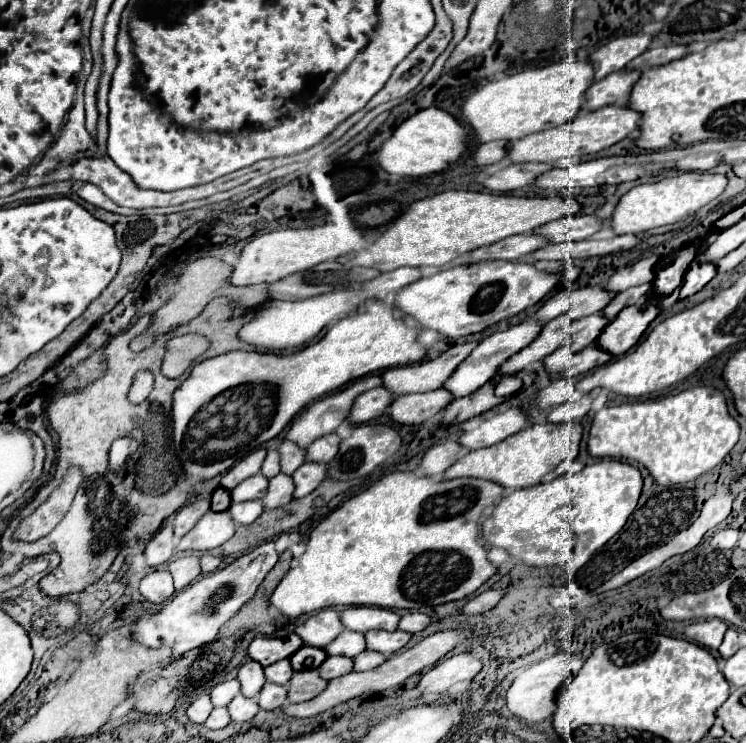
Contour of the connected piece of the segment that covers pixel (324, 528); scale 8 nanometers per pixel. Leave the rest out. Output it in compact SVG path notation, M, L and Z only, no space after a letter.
M389 473L365 491L347 499L329 517L325 517L307 541L307 549L297 567L281 579L271 605L285 617L299 617L335 605L371 605L383 609L421 609L425 605L443 605L465 599L493 577L495 567L487 561L487 549L477 543L477 521L481 511L503 495L503 487L485 479L435 481L413 473Z

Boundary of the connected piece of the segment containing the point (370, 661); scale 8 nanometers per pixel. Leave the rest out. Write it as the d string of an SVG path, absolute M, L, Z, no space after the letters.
M363 651L359 653L353 661L355 661L355 669L353 671L371 671L375 667L379 667L383 661L387 661L389 655L383 655L383 653L375 653L375 651Z

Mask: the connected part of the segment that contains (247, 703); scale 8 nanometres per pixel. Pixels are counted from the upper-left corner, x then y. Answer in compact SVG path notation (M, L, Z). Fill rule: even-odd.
M237 695L227 709L229 709L229 715L233 721L249 721L257 715L259 705L255 699L247 699L243 695Z

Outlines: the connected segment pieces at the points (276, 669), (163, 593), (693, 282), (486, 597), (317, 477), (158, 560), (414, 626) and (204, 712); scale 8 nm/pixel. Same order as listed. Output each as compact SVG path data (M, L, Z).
M283 659L283 661L277 661L275 665L271 667L265 667L265 677L269 683L277 683L277 685L287 685L293 677L293 667L289 663L289 659Z
M165 569L151 571L151 573L147 573L141 579L139 591L151 603L165 603L175 593L175 589L173 589L173 577Z
M695 259L693 265L687 269L685 279L683 279L681 299L683 299L683 297L689 297L689 295L695 295L697 291L701 291L715 275L717 275L717 265L715 265L715 263Z
M487 589L481 595L477 595L475 599L467 601L467 605L461 609L465 615L477 615L477 613L485 613L489 609L493 609L501 599L503 599L505 591L503 589Z
M307 461L303 467L299 467L293 473L293 481L295 481L295 497L305 497L311 491L315 491L315 487L325 479L327 475L327 465L325 463L313 463Z
M167 521L155 533L155 537L149 541L149 545L145 549L147 565L155 567L155 565L161 565L161 563L167 563L171 559L171 555L173 555L173 549L175 549L175 543L173 543L173 523Z
M411 611L411 613L405 613L405 615L401 617L399 629L401 629L401 631L407 631L407 633L417 633L417 631L423 631L429 623L431 623L429 615L419 613L419 611Z
M201 695L201 697L197 697L197 699L189 705L187 717L189 717L193 723L203 723L203 721L211 715L211 709L213 709L211 697L209 697L209 695Z

